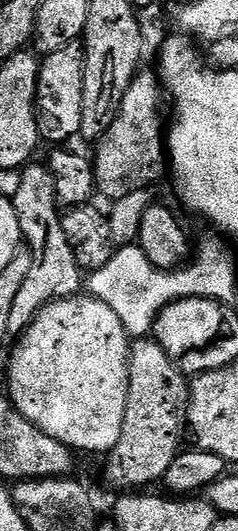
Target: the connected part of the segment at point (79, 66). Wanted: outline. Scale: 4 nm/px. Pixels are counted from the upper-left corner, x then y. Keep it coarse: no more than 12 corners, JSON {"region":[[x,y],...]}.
{"region":[[85,50],[41,60],[37,128],[65,146],[80,137]]}

